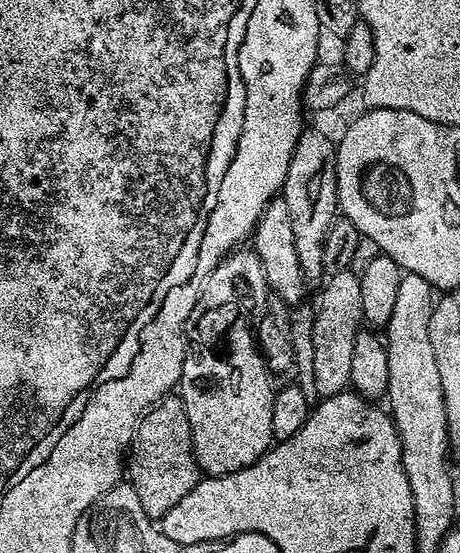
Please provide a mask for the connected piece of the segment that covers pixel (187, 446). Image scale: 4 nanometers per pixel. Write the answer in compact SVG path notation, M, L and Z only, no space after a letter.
M165 396L141 418L136 426L136 432L132 436L132 445L126 454L126 482L132 486L137 493L142 510L149 518L159 520L182 500L201 481L200 466L196 463L198 452L192 443L192 433L190 432L190 420L186 416L184 402L179 396Z

